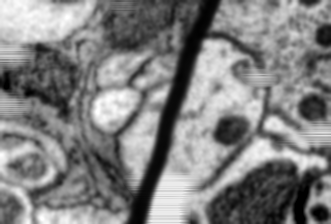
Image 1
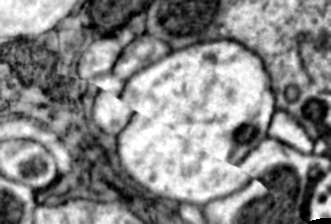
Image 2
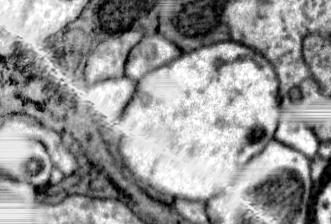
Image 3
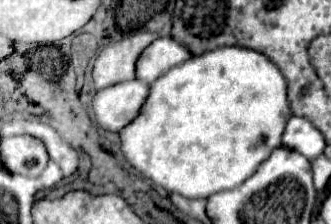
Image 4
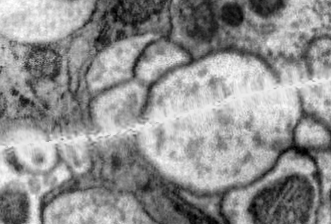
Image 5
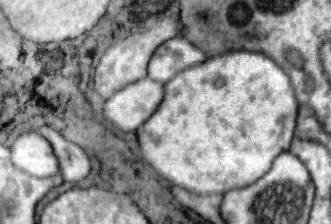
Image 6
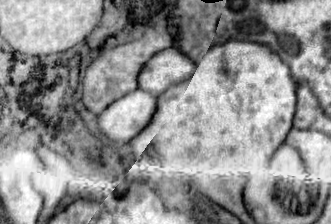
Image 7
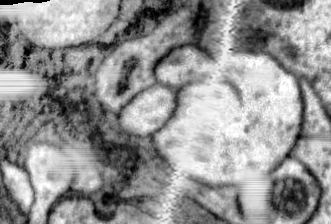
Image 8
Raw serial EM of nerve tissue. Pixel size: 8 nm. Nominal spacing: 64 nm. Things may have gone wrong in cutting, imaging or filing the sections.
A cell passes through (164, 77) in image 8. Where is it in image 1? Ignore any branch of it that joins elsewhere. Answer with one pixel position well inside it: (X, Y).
(167, 65)

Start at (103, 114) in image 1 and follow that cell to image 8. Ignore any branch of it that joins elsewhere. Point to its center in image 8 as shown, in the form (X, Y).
(147, 114)

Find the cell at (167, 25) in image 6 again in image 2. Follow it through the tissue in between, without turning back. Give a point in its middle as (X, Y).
(99, 59)

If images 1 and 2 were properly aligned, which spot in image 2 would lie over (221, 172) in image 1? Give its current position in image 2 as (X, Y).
(245, 184)

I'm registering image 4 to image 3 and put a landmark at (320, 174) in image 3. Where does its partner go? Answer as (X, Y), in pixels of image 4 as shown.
(325, 177)

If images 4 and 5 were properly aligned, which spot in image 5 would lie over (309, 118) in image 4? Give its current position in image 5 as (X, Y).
(316, 116)

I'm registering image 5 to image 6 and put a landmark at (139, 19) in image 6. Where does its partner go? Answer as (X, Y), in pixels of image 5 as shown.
(131, 21)

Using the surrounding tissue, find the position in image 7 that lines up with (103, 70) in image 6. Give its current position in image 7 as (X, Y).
(89, 82)

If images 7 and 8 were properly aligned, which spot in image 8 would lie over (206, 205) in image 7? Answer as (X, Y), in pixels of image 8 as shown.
(192, 211)

